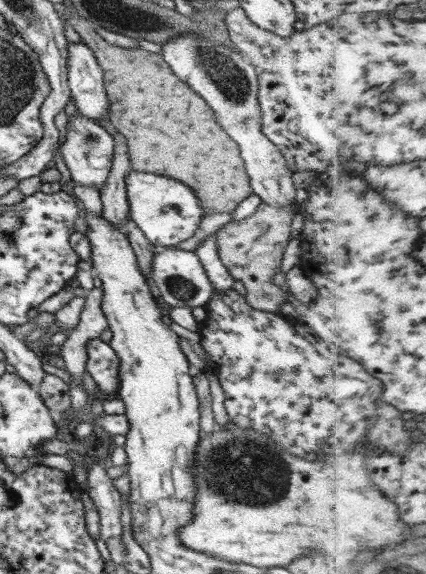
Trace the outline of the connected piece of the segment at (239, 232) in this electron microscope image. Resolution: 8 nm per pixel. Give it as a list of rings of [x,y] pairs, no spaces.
[[[261,201],[252,216],[240,222],[228,222],[215,232],[218,256],[235,280],[243,282],[246,288],[245,299],[248,305],[256,310],[276,313],[287,303],[288,293],[285,288],[272,282],[272,276],[276,276],[282,266],[285,249],[292,238],[290,224],[294,220],[298,205],[297,201],[277,207]]]

